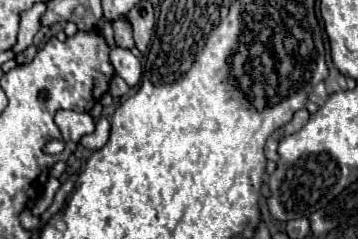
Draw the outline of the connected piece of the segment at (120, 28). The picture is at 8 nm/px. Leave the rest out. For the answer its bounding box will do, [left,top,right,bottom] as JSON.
[113,23,135,49]

